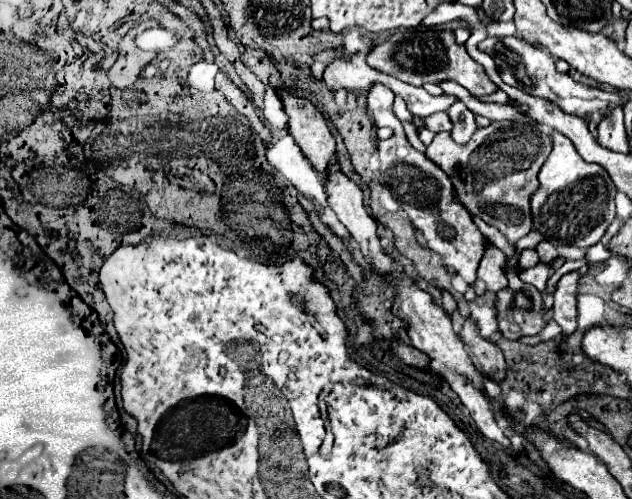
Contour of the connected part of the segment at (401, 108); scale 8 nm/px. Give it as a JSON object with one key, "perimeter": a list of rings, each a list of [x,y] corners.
{"perimeter":[[[400,97],[394,99],[394,115],[396,115],[400,121],[408,121],[410,125],[416,127],[416,123],[414,123],[414,115],[406,109],[406,103],[404,103]]]}

